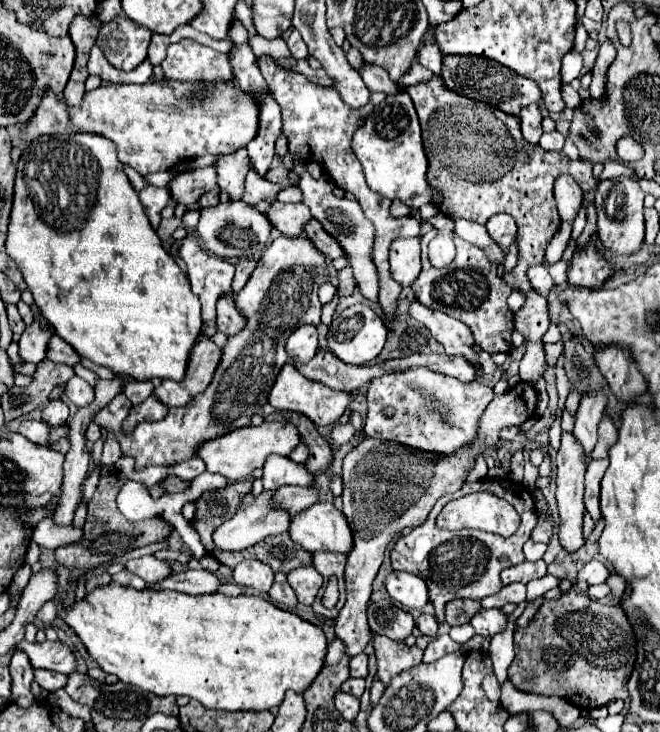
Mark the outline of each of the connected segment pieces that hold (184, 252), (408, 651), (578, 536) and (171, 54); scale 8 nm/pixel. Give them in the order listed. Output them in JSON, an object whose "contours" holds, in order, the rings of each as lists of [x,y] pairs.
{"contours":[[[[189,236],[183,240],[183,246],[179,248],[179,256],[187,264],[191,288],[201,300],[203,320],[215,322],[215,318],[217,318],[217,312],[215,312],[217,300],[223,294],[233,292],[231,282],[233,282],[235,266],[231,262],[223,260],[223,258],[209,256]]],[[[375,636],[373,646],[377,656],[377,676],[385,686],[389,686],[393,676],[421,664],[423,660],[421,648],[407,646],[405,642],[397,642],[387,636]]],[[[563,432],[561,434],[561,446],[559,452],[555,456],[555,464],[557,464],[557,504],[559,504],[559,518],[561,518],[561,526],[559,526],[559,542],[567,552],[575,552],[581,544],[583,544],[583,534],[581,534],[581,526],[583,526],[583,476],[585,476],[585,450],[583,446],[577,442],[573,432]]],[[[189,38],[179,40],[167,48],[161,68],[165,80],[177,82],[209,80],[211,84],[217,84],[221,80],[235,80],[227,54],[221,54]]]]}

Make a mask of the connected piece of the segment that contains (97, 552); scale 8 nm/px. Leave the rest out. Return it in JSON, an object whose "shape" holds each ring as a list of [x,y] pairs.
{"shape":[[[121,472],[101,476],[95,494],[89,500],[89,514],[87,514],[87,522],[83,528],[85,538],[75,546],[57,548],[55,550],[57,564],[61,564],[69,570],[89,570],[89,568],[95,568],[115,556],[129,552],[133,548],[147,546],[151,542],[161,542],[161,540],[169,538],[171,528],[167,526],[167,522],[163,522],[159,518],[151,518],[151,520],[143,520],[143,522],[129,522],[123,518],[123,514],[117,510],[117,504],[115,504],[115,496],[117,496],[119,488],[123,486],[123,482],[125,482],[125,476]]]}

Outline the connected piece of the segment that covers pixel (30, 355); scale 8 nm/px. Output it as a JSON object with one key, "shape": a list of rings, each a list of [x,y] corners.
{"shape":[[[33,304],[31,310],[33,310],[33,322],[21,334],[19,354],[25,362],[39,364],[47,358],[47,344],[53,336],[53,326],[43,318],[37,304]]]}

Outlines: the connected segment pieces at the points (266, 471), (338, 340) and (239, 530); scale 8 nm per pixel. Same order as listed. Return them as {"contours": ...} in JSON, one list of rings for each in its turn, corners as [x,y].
{"contours":[[[[273,454],[271,458],[267,458],[267,462],[263,466],[263,486],[265,486],[265,490],[277,490],[287,484],[313,488],[315,476],[307,470],[305,464],[293,462],[287,456]]],[[[353,304],[347,310],[343,310],[339,316],[335,316],[333,322],[329,324],[327,344],[329,344],[329,350],[345,364],[367,364],[375,360],[383,350],[385,336],[387,336],[387,328],[381,322],[381,318],[369,306]]],[[[263,490],[249,508],[239,510],[231,520],[223,522],[213,532],[215,548],[239,552],[271,534],[287,532],[291,520],[283,510],[271,510],[271,494]]]]}

